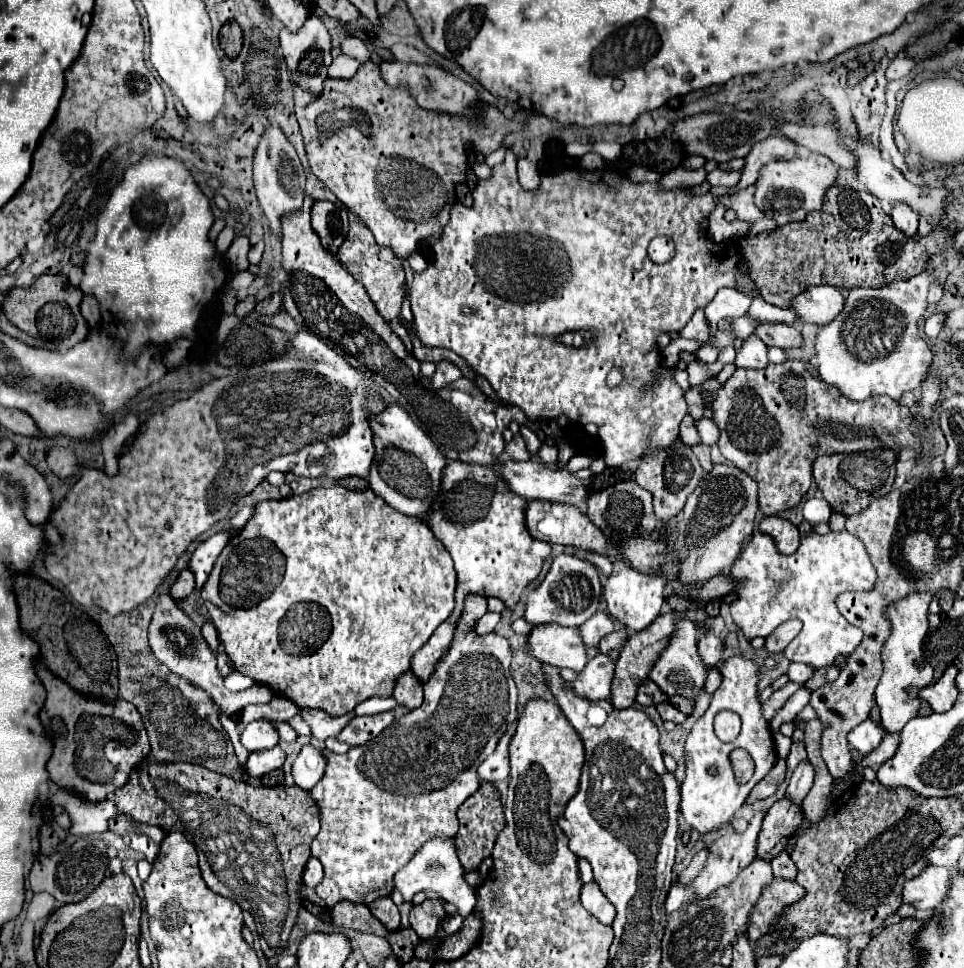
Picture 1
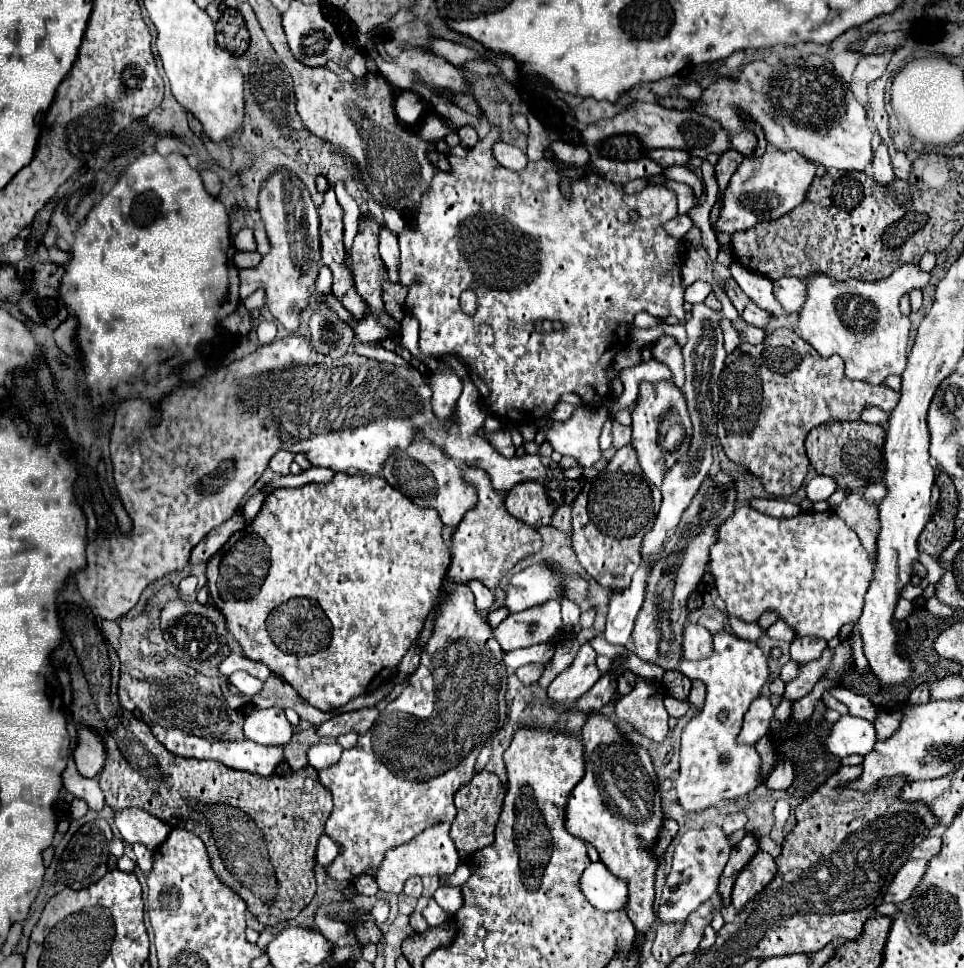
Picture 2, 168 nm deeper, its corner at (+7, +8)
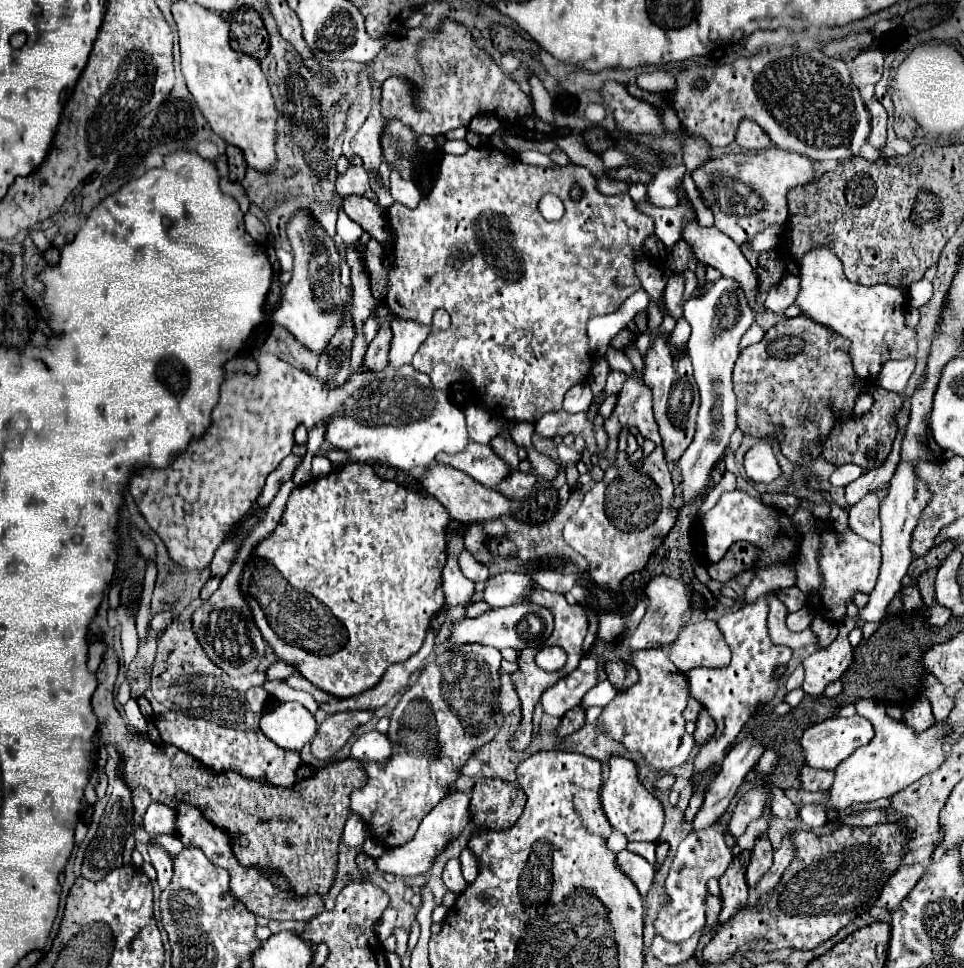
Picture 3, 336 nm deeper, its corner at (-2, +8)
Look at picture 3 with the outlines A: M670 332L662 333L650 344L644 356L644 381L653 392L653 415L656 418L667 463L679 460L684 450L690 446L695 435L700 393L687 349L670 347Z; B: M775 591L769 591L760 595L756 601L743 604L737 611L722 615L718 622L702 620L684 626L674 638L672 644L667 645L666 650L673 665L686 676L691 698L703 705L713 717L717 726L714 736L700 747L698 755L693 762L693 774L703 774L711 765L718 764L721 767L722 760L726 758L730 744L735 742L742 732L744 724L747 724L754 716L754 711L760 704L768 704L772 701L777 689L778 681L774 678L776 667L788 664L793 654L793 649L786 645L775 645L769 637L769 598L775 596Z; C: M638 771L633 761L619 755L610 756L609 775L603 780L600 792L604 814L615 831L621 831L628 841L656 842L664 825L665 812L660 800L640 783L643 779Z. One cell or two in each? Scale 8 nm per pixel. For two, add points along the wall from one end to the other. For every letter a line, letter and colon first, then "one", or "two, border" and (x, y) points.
A: one
B: two, border (716, 622), (716, 627), (730, 650), (729, 663), (721, 668), (694, 666), (683, 673)
C: one

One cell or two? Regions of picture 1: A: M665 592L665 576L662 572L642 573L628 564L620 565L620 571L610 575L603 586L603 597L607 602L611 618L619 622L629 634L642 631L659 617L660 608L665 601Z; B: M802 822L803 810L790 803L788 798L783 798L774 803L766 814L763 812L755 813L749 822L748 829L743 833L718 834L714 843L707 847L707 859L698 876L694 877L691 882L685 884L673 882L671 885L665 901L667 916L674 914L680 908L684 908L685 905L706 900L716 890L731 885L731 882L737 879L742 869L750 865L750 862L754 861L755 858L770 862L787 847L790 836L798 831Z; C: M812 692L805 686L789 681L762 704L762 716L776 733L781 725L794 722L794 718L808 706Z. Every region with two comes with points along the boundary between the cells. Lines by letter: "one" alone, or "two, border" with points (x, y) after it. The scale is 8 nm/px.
A: one
B: two, border (765, 814), (757, 832), (754, 852), (756, 857)
C: two, border (801, 686), (783, 703), (769, 722)

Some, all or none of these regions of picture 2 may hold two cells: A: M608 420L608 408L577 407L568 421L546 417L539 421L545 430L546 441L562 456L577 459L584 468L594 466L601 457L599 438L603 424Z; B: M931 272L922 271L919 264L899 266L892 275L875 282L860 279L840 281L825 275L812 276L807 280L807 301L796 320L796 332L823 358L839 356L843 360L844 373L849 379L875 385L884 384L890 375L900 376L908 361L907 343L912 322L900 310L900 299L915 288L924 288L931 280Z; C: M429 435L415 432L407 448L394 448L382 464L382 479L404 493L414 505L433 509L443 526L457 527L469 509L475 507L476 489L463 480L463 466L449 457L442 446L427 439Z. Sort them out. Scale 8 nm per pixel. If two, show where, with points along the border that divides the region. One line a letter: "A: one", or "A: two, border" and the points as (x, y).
A: one
B: one
C: one

